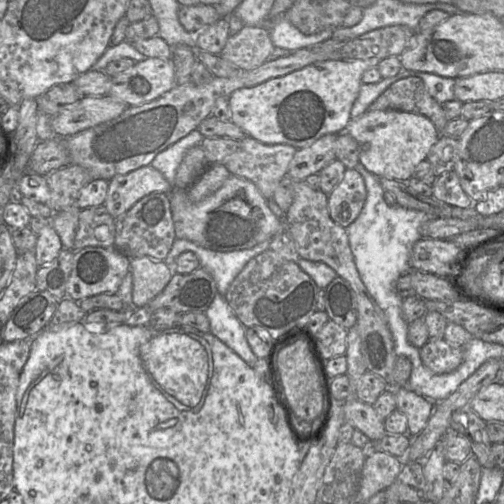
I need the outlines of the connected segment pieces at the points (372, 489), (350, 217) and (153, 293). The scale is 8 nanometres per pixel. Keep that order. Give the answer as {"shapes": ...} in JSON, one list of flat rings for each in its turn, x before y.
{"shapes":[[[382,451,366,457,361,471,357,502,367,502,374,494,388,488,396,479,403,459]],[[346,168,342,180,328,195,331,219,347,228,360,214,366,195,367,191,361,174,356,169]],[[150,257,131,258,130,272,133,278,132,299,137,307,146,306,161,293,174,274,163,260]]]}

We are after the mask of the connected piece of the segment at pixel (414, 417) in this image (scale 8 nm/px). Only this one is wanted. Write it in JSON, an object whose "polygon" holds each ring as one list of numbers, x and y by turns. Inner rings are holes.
{"polygon":[[408,387,393,389,396,396,397,410,407,417,407,434,414,437,425,428,433,413,435,403]]}

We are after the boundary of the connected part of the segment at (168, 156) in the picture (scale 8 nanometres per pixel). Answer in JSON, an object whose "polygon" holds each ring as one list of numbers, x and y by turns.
{"polygon":[[196,128,185,137,160,152,151,162,151,166,159,170,174,189,174,182,177,169,186,154,194,147,201,145,204,136]]}

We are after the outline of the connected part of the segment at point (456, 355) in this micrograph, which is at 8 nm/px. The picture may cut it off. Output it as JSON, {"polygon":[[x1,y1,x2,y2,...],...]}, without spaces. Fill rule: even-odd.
{"polygon":[[444,338,429,339,420,348,422,363,434,373,449,373,463,360,463,348,447,343]]}

